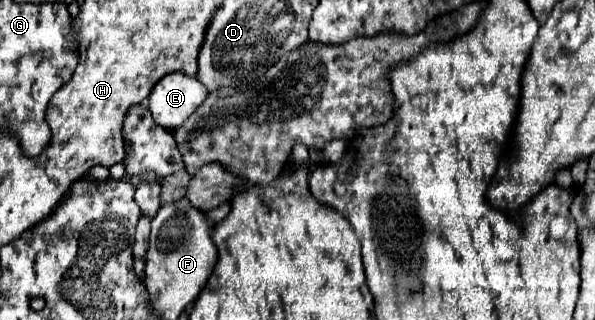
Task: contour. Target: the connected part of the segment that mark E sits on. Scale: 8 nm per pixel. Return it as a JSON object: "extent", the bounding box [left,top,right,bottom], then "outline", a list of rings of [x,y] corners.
{"extent":[148,71,208,129],"outline":[[[176,71],[156,83],[148,97],[148,109],[160,127],[174,129],[196,111],[206,95],[208,89],[196,77]]]}

